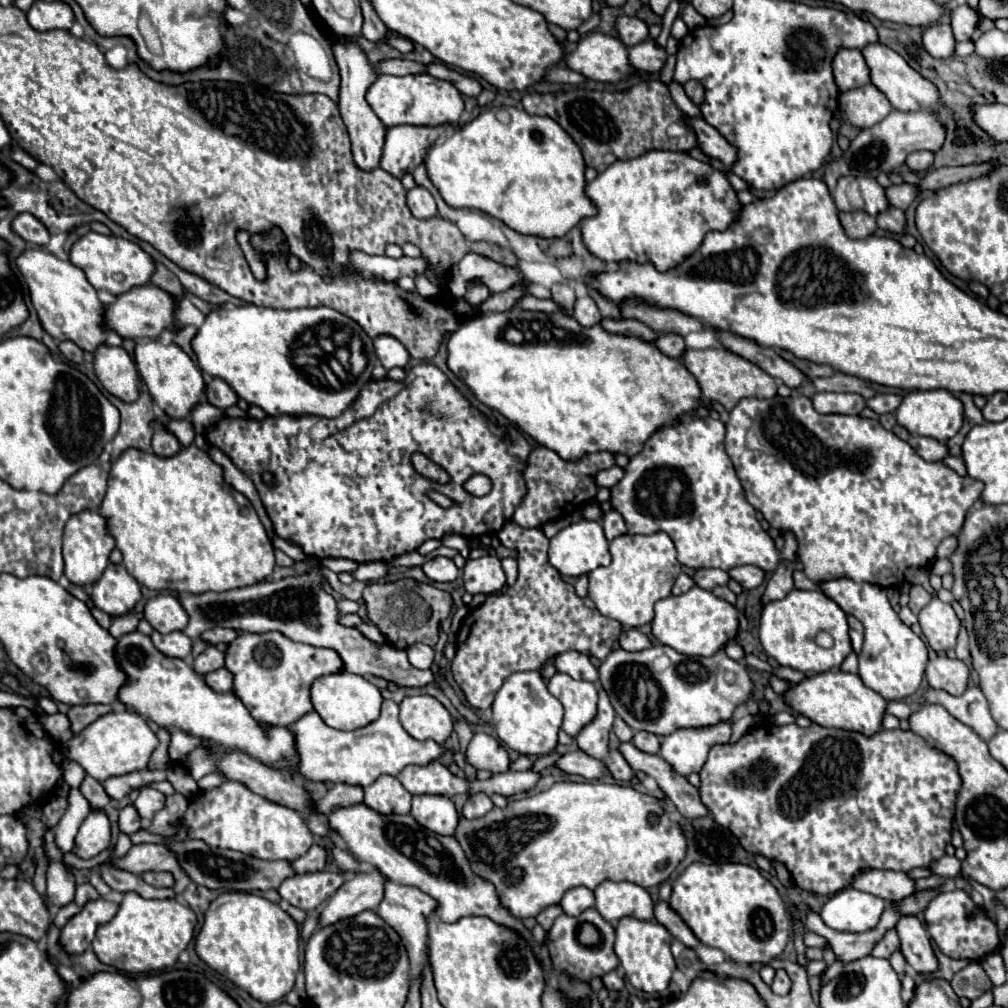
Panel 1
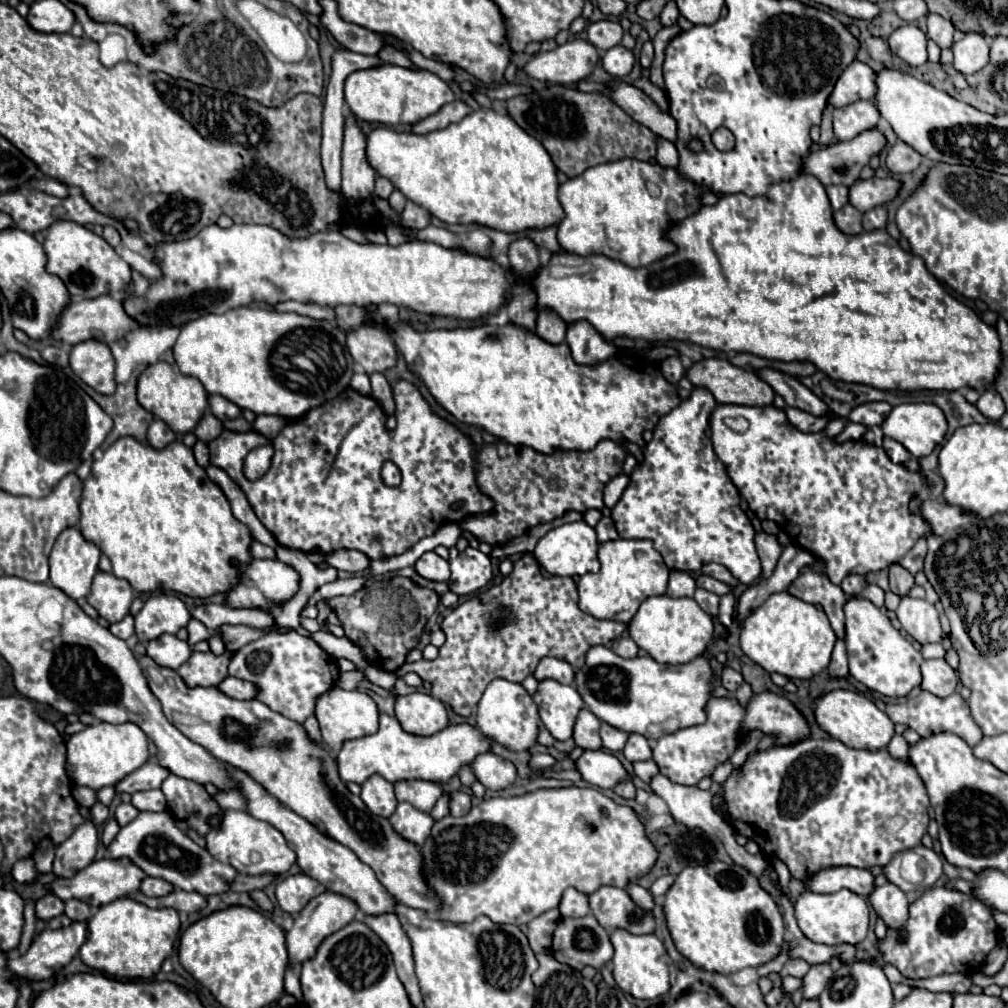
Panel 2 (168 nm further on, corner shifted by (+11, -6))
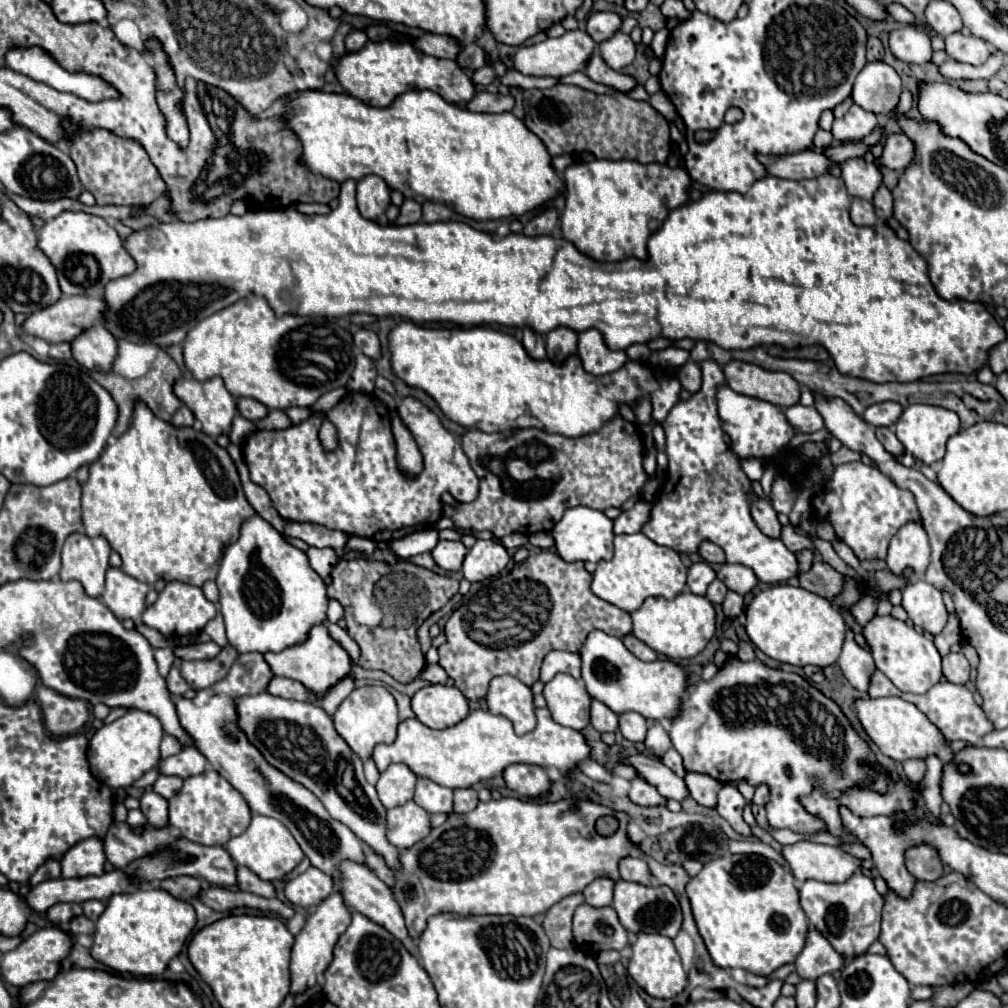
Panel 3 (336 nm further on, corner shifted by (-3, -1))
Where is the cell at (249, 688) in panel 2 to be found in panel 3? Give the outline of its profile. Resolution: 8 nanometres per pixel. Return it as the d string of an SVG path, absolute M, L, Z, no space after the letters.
M273 677L269 681L269 685L267 685L267 691L271 695L283 697L283 699L295 699L295 701L315 703L313 695L299 681L293 681L293 679L287 679L287 677Z

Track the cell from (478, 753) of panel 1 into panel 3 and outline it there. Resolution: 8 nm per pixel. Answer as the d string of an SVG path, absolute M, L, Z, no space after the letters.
M509 765L503 771L503 779L509 789L525 797L539 797L549 789L549 777L539 765Z

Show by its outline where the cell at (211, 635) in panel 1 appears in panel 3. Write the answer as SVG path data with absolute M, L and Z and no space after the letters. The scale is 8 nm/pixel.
M311 547L311 549L307 551L307 557L309 557L311 567L313 567L321 577L329 577L331 571L333 571L333 567L335 567L337 561L339 561L339 557L337 557L337 553L335 553L333 549L315 549L315 547Z

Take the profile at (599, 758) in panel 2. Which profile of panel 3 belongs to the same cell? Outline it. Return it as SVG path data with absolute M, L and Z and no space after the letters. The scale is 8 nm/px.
M637 753L637 755L623 757L621 763L631 765L637 771L637 777L651 783L663 797L671 797L677 801L683 801L685 797L689 797L685 781L677 777L669 767L665 767L659 759Z

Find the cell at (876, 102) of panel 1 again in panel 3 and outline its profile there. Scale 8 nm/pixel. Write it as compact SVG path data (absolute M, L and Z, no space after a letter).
M851 105L843 119L835 119L833 137L837 141L857 141L869 135L877 127L877 115L861 109L859 105Z

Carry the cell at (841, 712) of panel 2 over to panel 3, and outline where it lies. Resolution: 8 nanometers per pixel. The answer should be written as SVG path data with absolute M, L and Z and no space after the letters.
M859 697L851 707L857 713L861 727L865 729L869 739L881 749L883 755L895 761L915 757L925 759L927 755L939 755L943 761L949 761L953 757L953 751L945 745L945 737L939 733L939 729L915 705L903 701L901 697Z

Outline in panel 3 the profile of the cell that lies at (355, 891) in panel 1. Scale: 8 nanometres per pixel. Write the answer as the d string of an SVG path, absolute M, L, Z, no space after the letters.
M339 891L331 893L325 901L321 901L315 911L307 917L305 927L295 937L295 945L291 951L291 991L301 993L307 987L313 987L317 983L317 977L331 965L333 961L333 947L341 933L345 933L347 925L351 923L351 909L343 905L343 897L339 897Z

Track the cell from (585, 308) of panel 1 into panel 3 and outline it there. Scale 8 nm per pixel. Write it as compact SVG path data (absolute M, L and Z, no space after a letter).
M587 329L579 333L577 355L581 357L585 371L591 375L613 373L627 361L625 351L613 351L603 345L603 335L597 329Z

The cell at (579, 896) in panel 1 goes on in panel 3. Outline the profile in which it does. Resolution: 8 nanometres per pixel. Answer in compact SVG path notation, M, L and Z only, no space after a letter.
M595 879L593 883L589 883L585 889L583 889L583 897L585 897L585 903L595 907L595 909L601 909L601 907L607 907L611 905L611 899L613 899L613 881L611 879Z

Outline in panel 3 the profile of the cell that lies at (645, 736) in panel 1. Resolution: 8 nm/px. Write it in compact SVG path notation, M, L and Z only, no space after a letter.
M655 723L649 727L647 731L647 737L645 737L645 747L655 755L655 757L661 757L667 749L671 749L671 739L667 735L667 731Z

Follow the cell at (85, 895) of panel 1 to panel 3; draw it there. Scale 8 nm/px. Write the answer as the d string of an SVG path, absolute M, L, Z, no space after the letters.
M85 901L85 903L83 903L83 913L85 913L91 921L95 921L95 919L103 913L103 909L105 909L105 903L103 903L103 901Z

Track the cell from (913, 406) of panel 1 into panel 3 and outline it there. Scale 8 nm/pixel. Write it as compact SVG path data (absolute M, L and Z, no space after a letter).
M909 405L907 409L903 409L903 415L895 423L895 435L899 437L899 441L905 445L909 453L919 457L925 465L933 465L943 459L945 443L955 433L959 433L957 413L935 405Z

